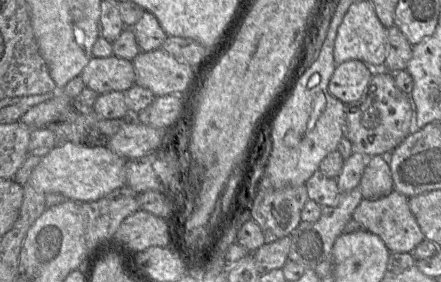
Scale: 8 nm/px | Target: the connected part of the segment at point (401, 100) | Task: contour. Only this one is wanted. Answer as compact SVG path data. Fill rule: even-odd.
M379 72L372 75L362 96L346 104L346 134L353 146L353 152L365 157L391 153L409 134L414 107L410 96L395 84L393 73Z

